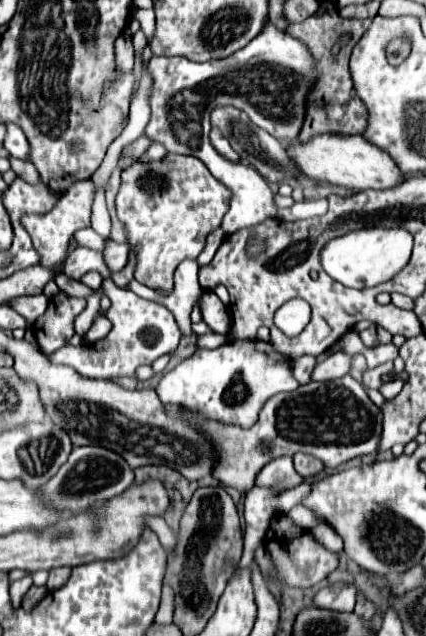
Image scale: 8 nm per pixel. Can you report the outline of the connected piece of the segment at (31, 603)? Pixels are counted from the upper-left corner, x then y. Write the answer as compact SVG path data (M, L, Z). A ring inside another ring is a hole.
M32 586L30 590L28 590L28 594L24 596L24 602L22 602L22 608L24 610L32 610L44 596L48 594L48 590L42 586L42 588L38 588L38 586Z

